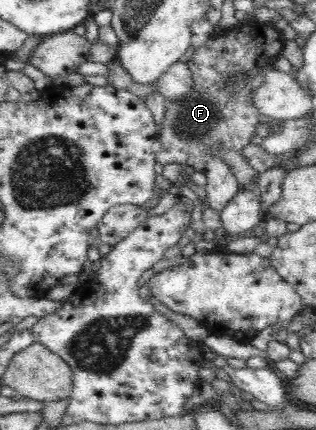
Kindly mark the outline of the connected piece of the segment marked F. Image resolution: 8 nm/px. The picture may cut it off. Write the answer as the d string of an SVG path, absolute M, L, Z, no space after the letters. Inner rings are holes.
M242 22L240 25L236 26L236 28L232 28L232 30L227 30L224 32L224 34L218 34L218 36L214 35L213 37L208 40L208 42L205 42L204 45L201 45L198 47L192 58L188 60L186 63L189 66L189 69L191 70L191 73L193 74L193 89L192 92L189 92L183 99L180 100L180 102L172 102L167 103L166 107L166 113L164 116L164 119L162 120L162 127L160 134L158 134L158 144L160 145L159 148L157 148L157 151L155 153L155 159L160 162L160 164L172 164L173 162L176 162L178 164L188 164L188 166L192 166L192 168L196 172L202 172L204 176L207 178L207 183L205 184L205 190L207 192L207 201L210 207L212 207L214 210L218 210L218 212L221 212L221 210L238 194L239 190L241 189L241 186L239 185L239 182L237 181L237 178L234 176L234 173L232 172L232 169L230 169L230 165L220 157L220 155L214 155L212 153L212 150L216 150L216 148L225 148L226 150L242 150L244 146L248 146L252 142L252 138L256 136L256 126L258 124L279 124L280 122L273 120L272 118L269 118L268 116L263 116L259 109L254 105L254 98L252 97L252 90L256 90L258 86L262 86L262 82L264 82L264 74L262 74L262 68L264 66L268 66L270 64L273 64L275 62L275 59L280 56L284 50L285 46L285 39L281 36L281 34L272 26L271 24L259 24L258 22L253 22L249 25L242 25ZM236 72L239 72L240 74L243 74L245 76L245 85L242 85L237 92L232 89L228 89L226 87L226 80L228 80L228 76L234 76Z

